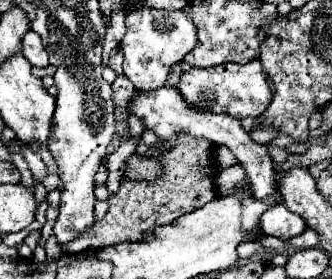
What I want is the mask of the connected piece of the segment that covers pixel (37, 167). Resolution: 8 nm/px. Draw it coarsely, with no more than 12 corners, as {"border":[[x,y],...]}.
{"border":[[28,146],[22,148],[30,172],[38,184],[44,182],[48,170],[42,158]]}

